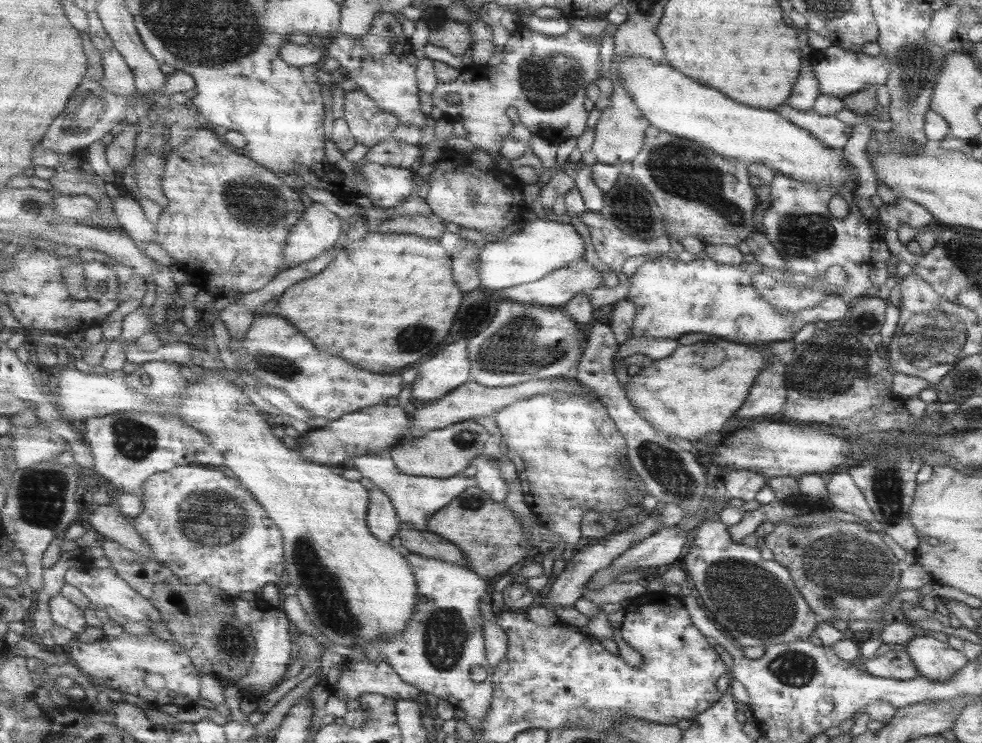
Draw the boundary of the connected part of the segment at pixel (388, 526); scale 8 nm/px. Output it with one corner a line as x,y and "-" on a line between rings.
373,488
371,490
371,508
369,508
369,516
367,516
367,524
371,534
389,544
395,536
399,536
401,530
401,520
399,520
399,512
395,508
395,504
391,502
391,498
387,494
383,494
381,488

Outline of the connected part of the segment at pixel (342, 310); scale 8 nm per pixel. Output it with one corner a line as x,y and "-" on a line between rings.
369,232
361,242
347,242
321,274
295,284
279,296
269,314
277,312
293,326
299,326
319,350
339,354
339,358
347,358
347,362
355,362
355,366
365,368
367,362
367,370
387,374
437,352
439,344
447,338
461,304
463,290
453,278
453,258
449,258
439,240
413,234

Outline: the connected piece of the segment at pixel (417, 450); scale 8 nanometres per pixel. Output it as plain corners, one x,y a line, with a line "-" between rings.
461,422
451,424
441,430
433,430
427,436
421,436
417,440
407,440
399,444
397,448
389,450
387,456
395,460
399,470
409,476
429,476
429,478
451,478
457,474
463,474
465,468
475,462
473,458
479,458
483,454
485,442
491,438
489,430
483,428
477,422

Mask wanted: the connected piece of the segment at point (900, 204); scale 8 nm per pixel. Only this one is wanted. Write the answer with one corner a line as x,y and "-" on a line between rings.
897,198
895,206
883,204
877,216
877,222
883,224
885,230
897,230
899,224
909,224
913,230
917,230
917,228
925,228
931,220
933,216
923,206
905,198

